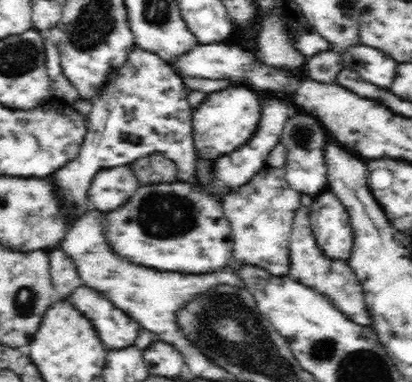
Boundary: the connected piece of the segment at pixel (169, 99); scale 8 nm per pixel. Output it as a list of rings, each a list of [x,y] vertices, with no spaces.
[[[134,44],[121,69],[115,74],[110,74],[105,85],[89,99],[91,108],[86,117],[87,133],[78,156],[50,176],[54,180],[54,194],[57,194],[58,201],[61,202],[62,214],[65,214],[66,218],[76,219],[85,212],[96,209],[88,199],[88,192],[92,178],[98,171],[129,165],[138,158],[154,153],[160,153],[176,163],[178,182],[192,182],[196,176],[197,157],[192,138],[192,107],[187,99],[189,92],[190,89],[182,78],[174,73],[174,69],[170,68],[166,61],[156,53],[140,49]]]

